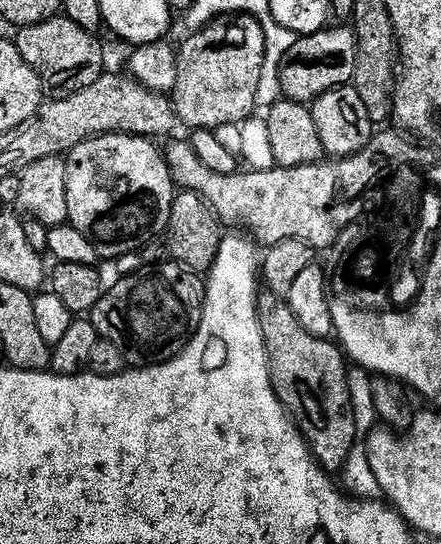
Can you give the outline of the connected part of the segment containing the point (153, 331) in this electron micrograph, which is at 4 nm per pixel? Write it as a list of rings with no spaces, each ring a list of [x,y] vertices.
[[[142,273],[119,277],[119,282],[101,295],[88,314],[98,329],[97,337],[116,344],[134,368],[171,362],[192,337],[192,318],[190,322],[181,296],[160,275]]]

